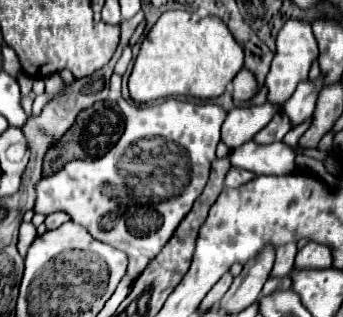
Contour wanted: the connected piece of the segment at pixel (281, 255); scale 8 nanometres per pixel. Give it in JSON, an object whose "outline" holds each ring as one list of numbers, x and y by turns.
{"outline":[[288,243,286,247,278,247,276,251,276,263,272,269,272,277,286,277,290,273,290,269,294,267,294,257,296,257,298,245,296,243]]}

